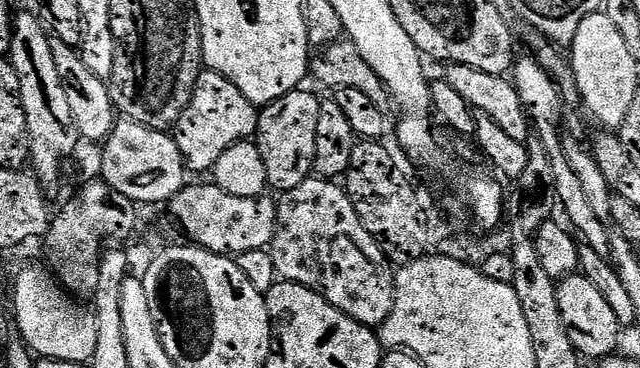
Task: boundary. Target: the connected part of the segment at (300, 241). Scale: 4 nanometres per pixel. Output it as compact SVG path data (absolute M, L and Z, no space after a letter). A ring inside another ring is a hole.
M310 176L299 188L291 188L280 195L277 202L277 227L272 246L267 250L274 262L276 277L286 282L298 282L318 290L335 308L359 320L364 326L380 328L391 316L395 270L380 244L370 236L359 220L349 195L336 181Z

